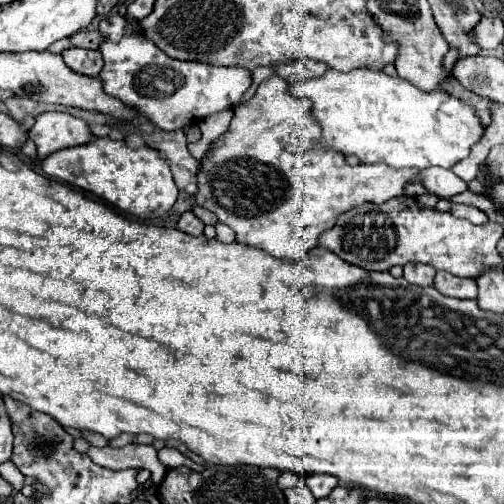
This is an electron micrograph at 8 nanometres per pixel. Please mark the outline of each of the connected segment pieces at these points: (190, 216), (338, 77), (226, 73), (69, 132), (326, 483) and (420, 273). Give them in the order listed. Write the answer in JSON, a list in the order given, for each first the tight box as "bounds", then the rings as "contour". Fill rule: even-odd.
[{"bounds":[177,212,205,236],"contour":[[[185,212],[181,218],[179,218],[179,222],[177,222],[177,228],[181,230],[181,232],[185,232],[185,234],[191,234],[191,236],[201,236],[203,234],[203,228],[205,228],[205,224],[193,214],[193,212]]]},{"bounds":[291,68,485,170],"contour":[[[357,68],[347,74],[327,70],[321,78],[311,78],[293,84],[291,90],[299,98],[313,100],[313,116],[323,130],[321,142],[325,146],[341,150],[345,156],[355,154],[365,164],[385,162],[391,168],[419,168],[419,170],[429,166],[453,168],[459,160],[469,156],[471,146],[477,144],[485,134],[485,126],[481,124],[473,106],[461,102],[459,98],[453,98],[451,94],[439,88],[423,92],[399,76],[387,76],[383,70]]]},{"bounds":[99,14,253,130],"contour":[[[119,14],[103,18],[99,22],[99,32],[109,38],[99,48],[105,58],[105,66],[99,74],[105,92],[119,98],[123,104],[135,106],[163,130],[179,130],[215,112],[233,108],[253,82],[251,72],[245,68],[217,68],[203,62],[183,62],[165,56],[143,34],[135,34],[131,24]]]},{"bounds":[29,112,95,158],"contour":[[[45,112],[37,116],[35,126],[29,130],[29,138],[35,142],[39,156],[47,158],[57,150],[91,142],[95,136],[81,118],[67,112]]]},{"bounds":[305,474,339,500],"contour":[[[307,474],[305,484],[311,488],[313,496],[319,500],[319,498],[325,498],[339,484],[339,480],[329,474]]]},{"bounds":[403,262,435,286],"contour":[[[411,262],[411,264],[405,266],[403,278],[409,284],[415,284],[415,286],[429,286],[429,284],[433,284],[435,268],[433,266],[427,266],[427,264],[413,264]]]}]

